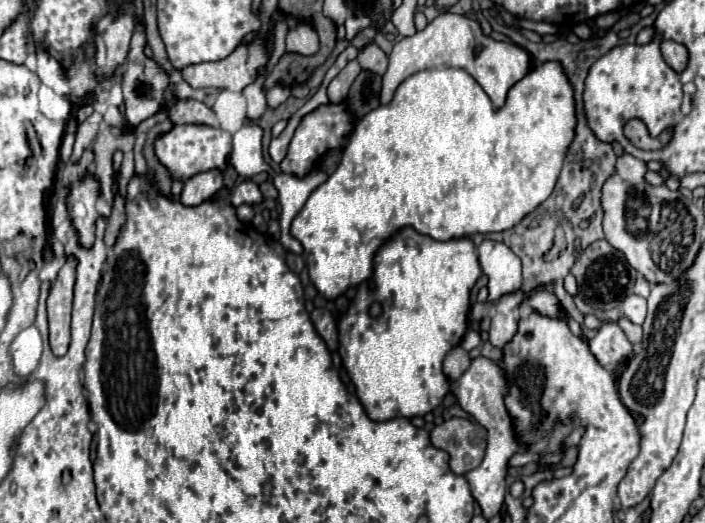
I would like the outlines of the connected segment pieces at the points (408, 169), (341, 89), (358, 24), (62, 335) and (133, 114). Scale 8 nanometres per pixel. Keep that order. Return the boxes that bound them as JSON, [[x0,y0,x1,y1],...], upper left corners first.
[[292,61,576,299],[328,59,360,103],[345,14,371,43],[48,257,76,355],[122,23,170,129]]

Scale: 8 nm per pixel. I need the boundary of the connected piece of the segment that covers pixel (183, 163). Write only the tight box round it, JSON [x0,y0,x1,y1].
[156,125,232,181]

